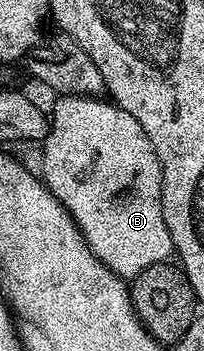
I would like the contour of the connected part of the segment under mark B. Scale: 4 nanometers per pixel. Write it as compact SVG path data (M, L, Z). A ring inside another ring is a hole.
M58 96L55 101L50 132L40 144L40 158L46 161L46 173L40 179L78 224L89 255L119 278L133 278L148 266L167 263L175 251L162 209L162 163L140 122L106 98Z

